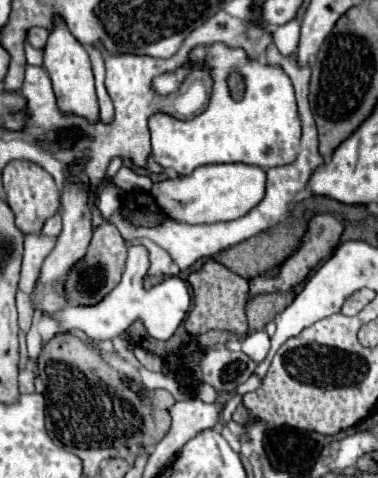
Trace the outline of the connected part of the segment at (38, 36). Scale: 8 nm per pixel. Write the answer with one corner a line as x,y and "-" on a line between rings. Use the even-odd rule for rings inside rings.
30,28
30,30
26,32
26,40
28,40
34,48
42,50
42,48
46,46
46,40
48,40
48,30
46,30
46,28

